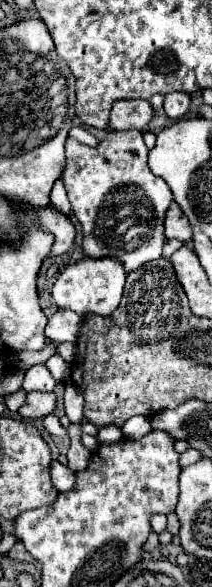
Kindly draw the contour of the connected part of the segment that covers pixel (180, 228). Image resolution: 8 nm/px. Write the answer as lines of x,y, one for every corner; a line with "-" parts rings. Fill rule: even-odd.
171,202
169,210
167,210
167,216
165,216
165,236
171,240
171,238
177,238
177,240
191,240
191,224
187,220
187,216
183,216
181,208

